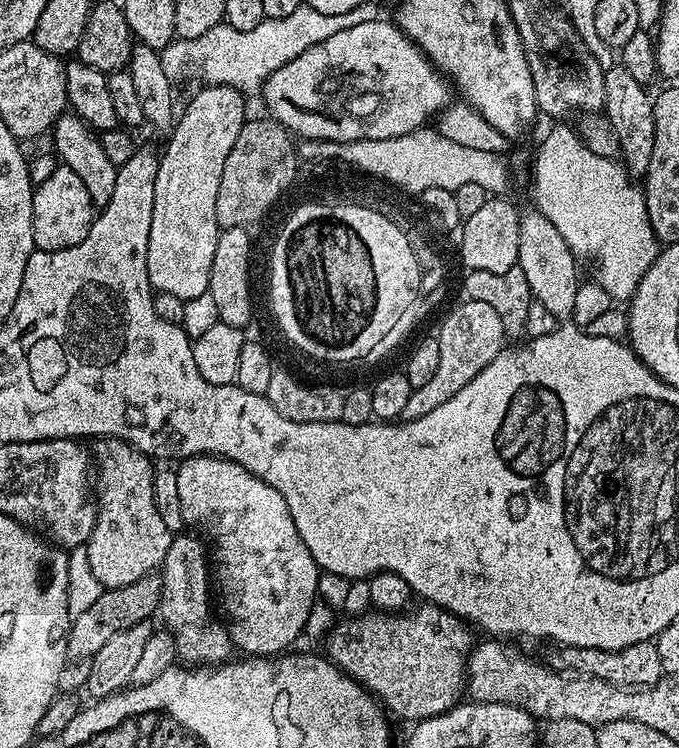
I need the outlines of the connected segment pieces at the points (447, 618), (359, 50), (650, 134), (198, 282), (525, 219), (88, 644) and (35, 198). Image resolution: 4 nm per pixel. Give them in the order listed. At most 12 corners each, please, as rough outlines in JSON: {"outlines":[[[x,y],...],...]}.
{"outlines":[[[369,610],[326,649],[393,717],[461,703],[473,629]],[[391,19],[358,22],[264,81],[305,140],[398,138],[449,81]],[[622,66],[605,67],[603,115],[628,176],[647,177],[653,97]],[[209,84],[159,153],[156,292],[208,291],[245,93]],[[524,212],[518,266],[532,299],[571,321],[578,257],[554,222]],[[153,574],[101,591],[68,630],[68,655],[95,656],[160,607]],[[57,166],[32,193],[41,252],[78,246],[94,205],[86,182]]]}

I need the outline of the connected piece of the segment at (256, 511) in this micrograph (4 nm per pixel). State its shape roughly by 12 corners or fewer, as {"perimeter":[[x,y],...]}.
{"perimeter":[[241,464],[175,469],[233,645],[287,653],[318,600],[286,498]]}

